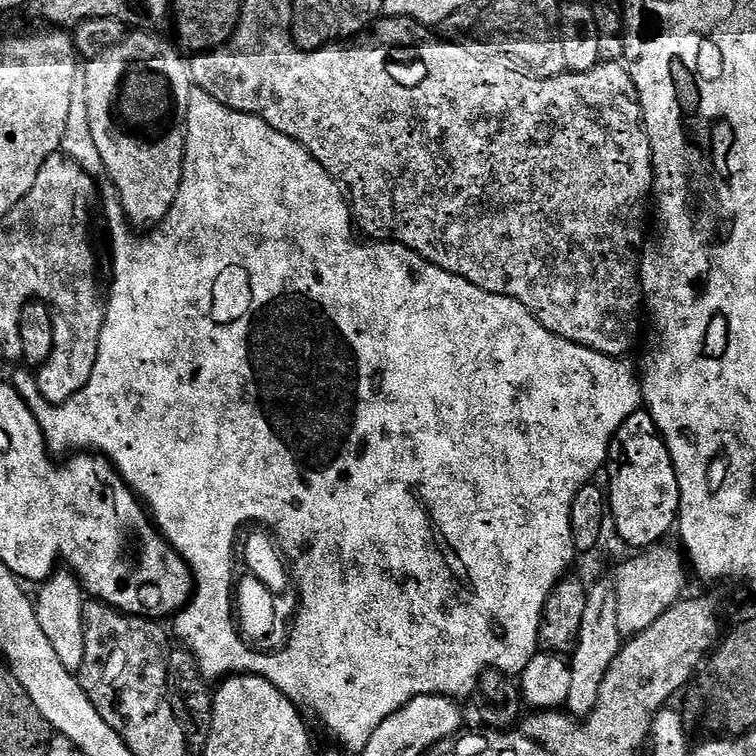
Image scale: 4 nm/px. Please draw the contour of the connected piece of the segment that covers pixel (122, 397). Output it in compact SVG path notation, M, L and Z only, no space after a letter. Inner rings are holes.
M193 87L192 107L190 109L190 135L188 145L184 151L184 173L178 190L178 198L165 220L160 221L151 229L149 236L135 236L133 225L130 223L124 208L120 204L116 187L112 181L104 178L98 184L98 188L104 191L104 212L108 215L108 228L112 231L112 285L106 288L106 307L104 309L104 325L100 335L98 354L94 362L94 370L90 374L90 382L86 382L84 389L74 394L68 401L61 404L49 404L38 400L31 405L33 414L40 424L44 440L48 443L48 451L53 457L64 458L69 454L79 453L81 450L95 450L99 455L112 461L112 467L120 473L120 476L128 487L140 497L150 513L150 519L156 525L161 536L167 540L168 545L178 553L192 572L194 591L192 599L188 601L188 607L183 612L176 613L176 636L181 645L194 654L198 662L200 672L204 679L209 682L219 681L233 674L245 676L261 676L270 681L286 698L290 698L301 709L313 712L330 731L336 735L336 740L352 754L359 754L364 749L366 742L374 735L374 730L390 718L406 702L410 702L419 696L460 696L471 697L479 684L479 678L484 671L496 669L505 674L519 674L525 666L534 658L540 644L540 623L546 602L554 590L554 586L565 576L569 575L572 559L578 556L572 531L570 530L570 506L574 502L574 494L582 490L582 486L593 483L597 479L596 471L609 463L608 451L612 445L612 439L618 434L622 422L630 418L630 414L641 411L642 393L638 372L631 368L624 358L607 356L601 352L590 350L586 346L578 346L542 326L536 320L536 316L509 296L490 294L470 282L466 278L450 274L438 266L434 266L429 260L424 260L406 246L395 242L369 242L358 235L354 227L352 210L341 185L336 179L321 166L311 154L296 140L291 140L286 134L274 130L262 118L251 116L245 112L236 112L226 107L222 102L210 98L206 90ZM260 516L260 520L268 520L273 524L276 532L280 532L280 540L284 540L284 548L288 548L288 556L296 560L296 576L300 576L299 588L304 588L304 608L297 612L290 631L294 638L290 641L292 648L286 649L286 655L277 660L260 660L248 647L238 631L237 621L234 619L234 572L232 576L232 547L238 544L238 533L250 518Z

